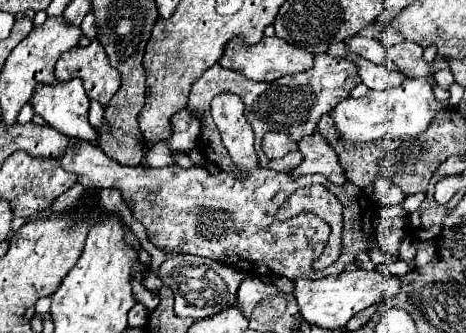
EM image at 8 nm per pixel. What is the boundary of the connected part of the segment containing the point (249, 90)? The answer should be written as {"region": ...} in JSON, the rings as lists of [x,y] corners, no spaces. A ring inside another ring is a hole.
{"region":[[[319,53],[315,55],[315,65],[309,71],[297,73],[297,75],[287,75],[281,77],[273,83],[253,83],[249,79],[245,79],[243,75],[221,67],[219,63],[213,65],[211,69],[207,69],[203,73],[203,77],[199,77],[193,87],[191,87],[191,95],[189,95],[189,107],[201,115],[203,119],[203,129],[201,129],[201,137],[197,143],[197,149],[201,151],[201,155],[209,161],[215,163],[217,167],[221,167],[221,171],[229,173],[229,155],[227,149],[221,143],[221,135],[211,119],[209,113],[209,103],[215,95],[219,93],[235,93],[243,99],[245,107],[247,107],[247,119],[255,131],[255,151],[259,157],[259,167],[265,169],[273,169],[273,171],[281,171],[281,173],[291,173],[299,163],[301,163],[301,155],[299,151],[289,153],[280,159],[267,159],[263,149],[261,149],[261,139],[267,131],[283,131],[287,135],[291,135],[291,139],[303,139],[307,135],[311,135],[321,119],[321,115],[331,113],[335,103],[339,103],[339,99],[347,99],[349,91],[353,87],[357,87],[361,83],[359,79],[359,67],[345,59],[345,57],[333,57],[329,53]]]}

